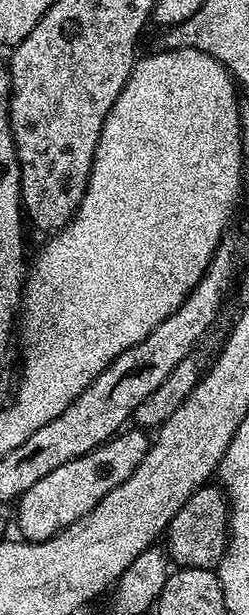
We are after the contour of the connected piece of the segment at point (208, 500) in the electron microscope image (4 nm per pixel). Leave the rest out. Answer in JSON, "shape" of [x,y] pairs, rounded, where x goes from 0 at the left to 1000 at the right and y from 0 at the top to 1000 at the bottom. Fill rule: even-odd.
{"shape":[[[876,787],[811,790],[691,839],[683,854],[667,857],[659,886],[671,902],[703,922],[803,924],[859,927],[892,912],[908,896],[908,883],[924,865],[924,820]]]}

